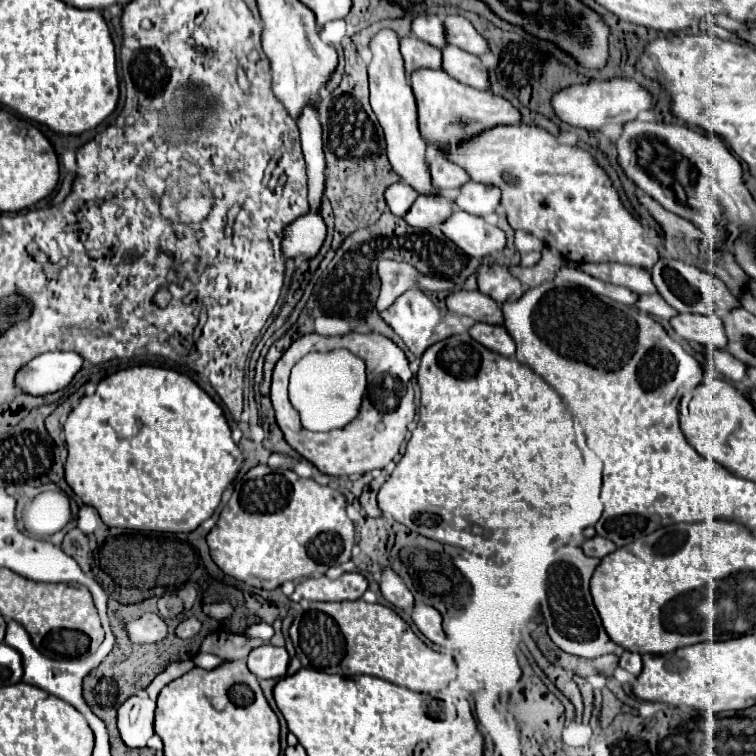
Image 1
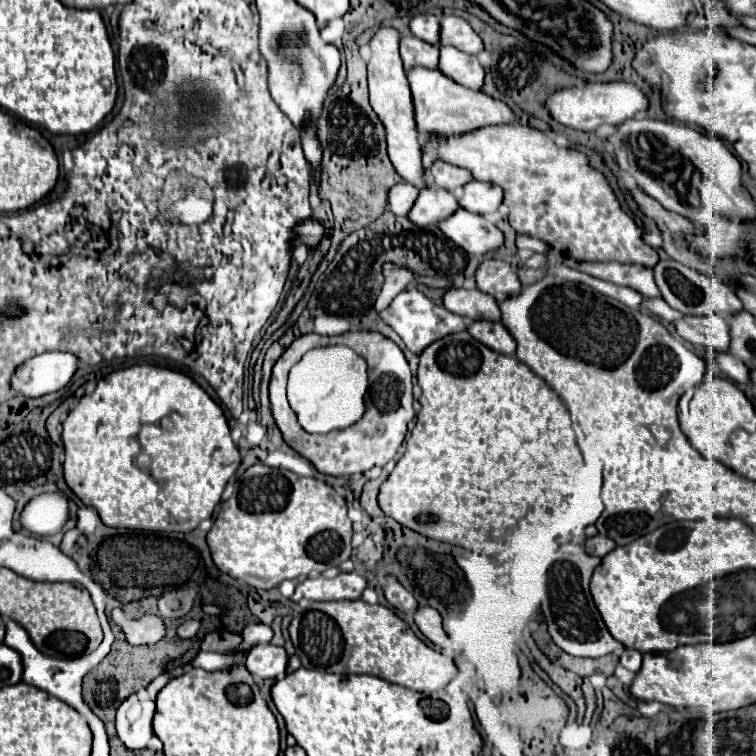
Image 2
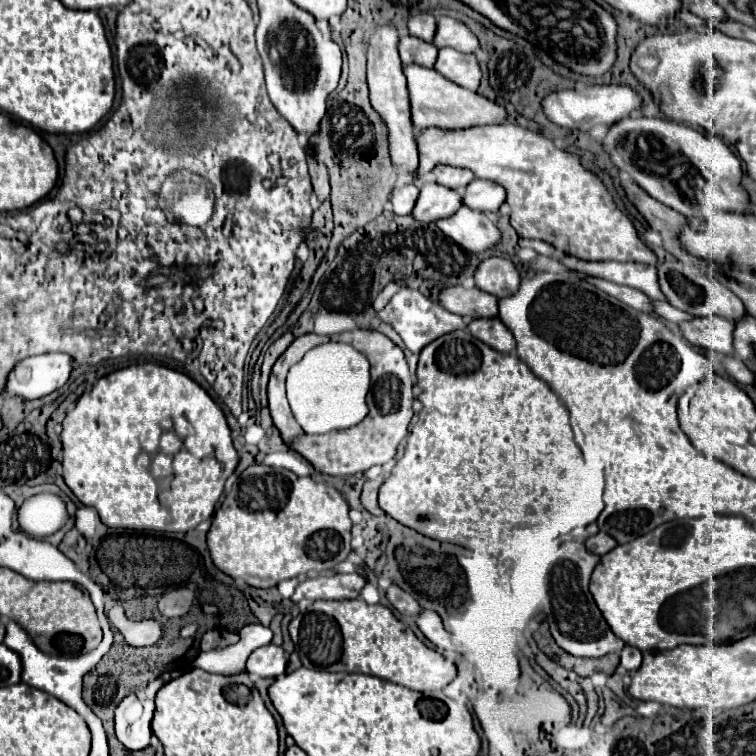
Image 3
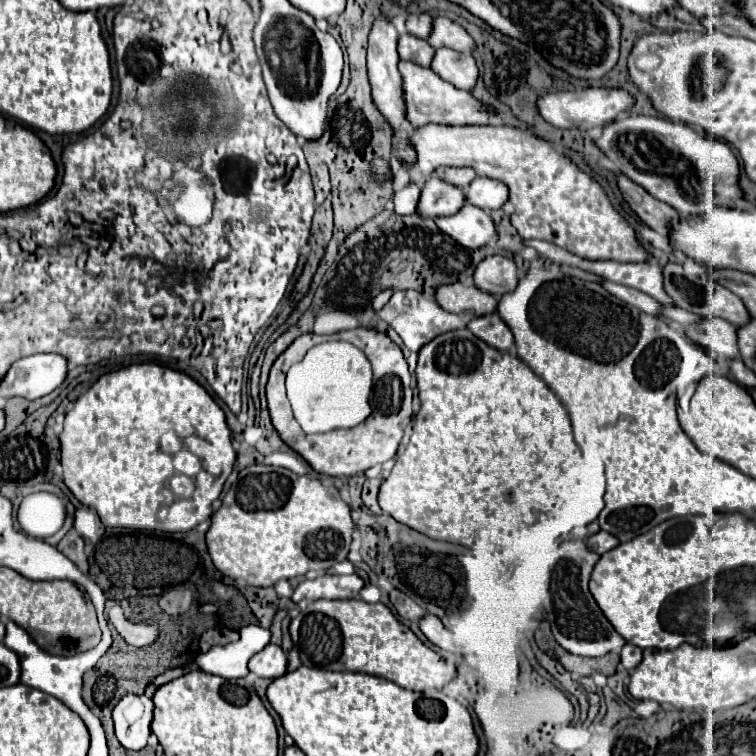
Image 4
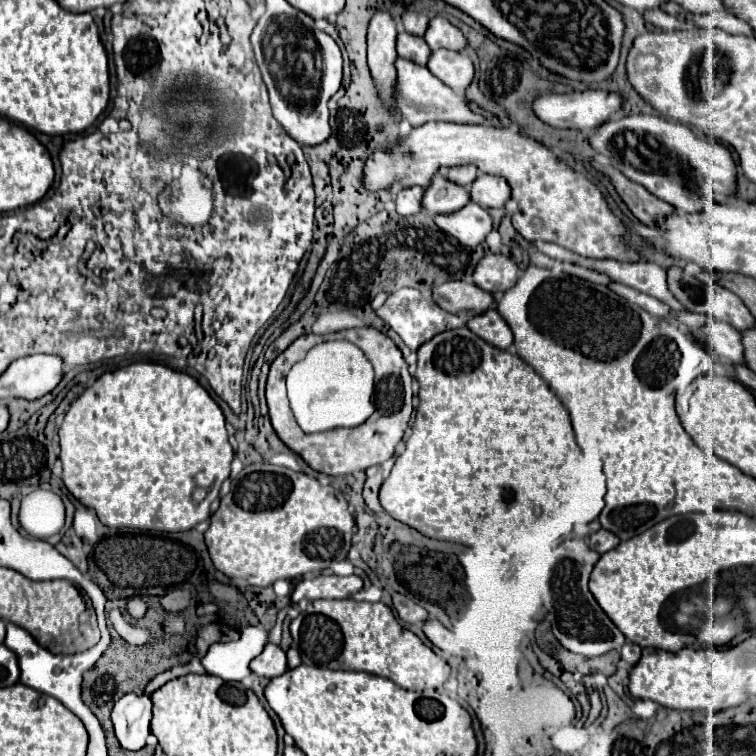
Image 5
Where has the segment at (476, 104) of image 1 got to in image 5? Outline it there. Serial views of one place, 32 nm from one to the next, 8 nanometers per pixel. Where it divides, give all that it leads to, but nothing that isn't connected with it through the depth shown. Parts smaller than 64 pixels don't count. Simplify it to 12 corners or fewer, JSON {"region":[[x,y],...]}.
{"region":[[396,60],[396,102],[416,128],[426,122],[484,124],[466,94],[426,66]]}

